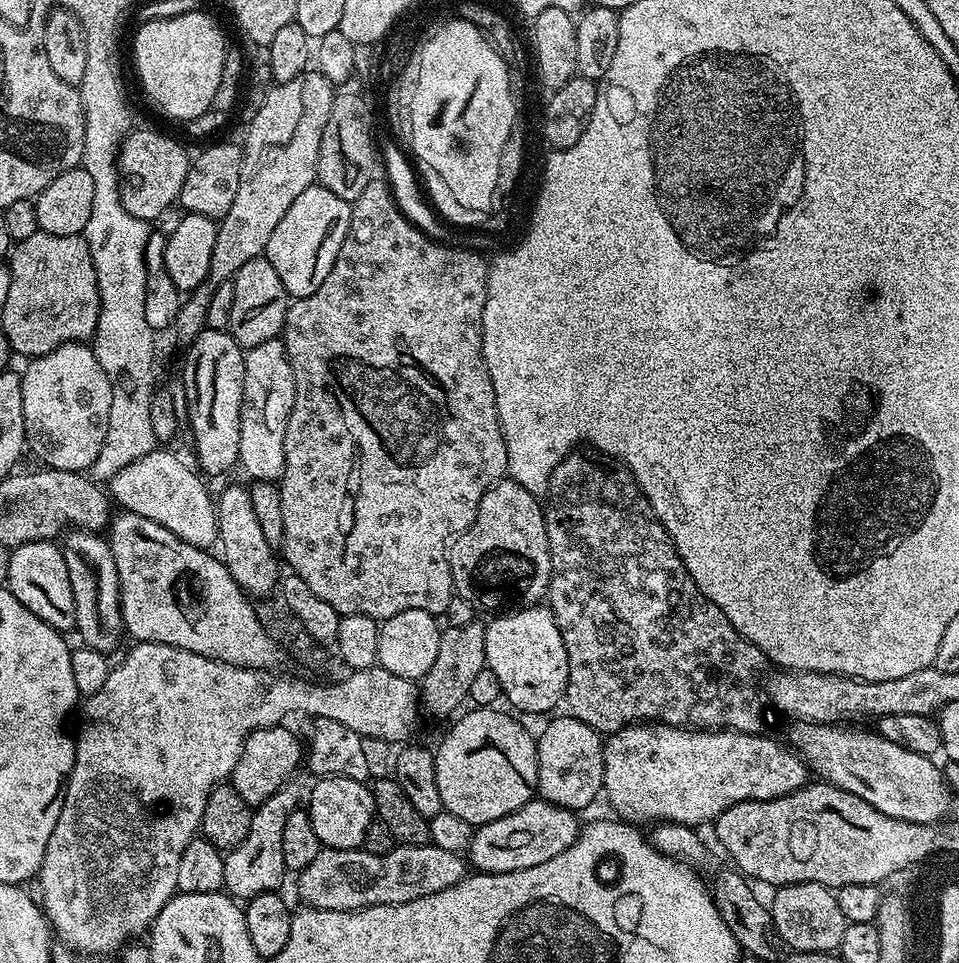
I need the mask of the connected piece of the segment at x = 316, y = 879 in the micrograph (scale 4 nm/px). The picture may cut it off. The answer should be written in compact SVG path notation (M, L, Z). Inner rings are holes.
M429 842L400 844L386 854L370 854L363 847L350 850L321 847L320 852L314 854L314 862L303 868L295 880L296 892L307 907L359 912L362 908L414 902L414 898L450 890L450 886L462 882L469 872L469 865L461 853L442 850Z

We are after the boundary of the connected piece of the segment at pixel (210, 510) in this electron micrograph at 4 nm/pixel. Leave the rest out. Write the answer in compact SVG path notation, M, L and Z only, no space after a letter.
M155 448L138 461L123 467L108 482L111 499L120 504L123 511L139 514L165 526L184 542L202 549L217 543L217 518L215 501L209 494L203 477L193 470L172 451Z

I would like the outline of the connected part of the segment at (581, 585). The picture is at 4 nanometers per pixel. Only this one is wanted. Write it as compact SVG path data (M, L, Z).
M573 450L554 470L548 479L548 495L544 504L544 521L546 522L546 542L550 546L552 559L552 577L548 583L547 607L552 609L552 617L562 634L562 642L568 655L568 685L564 691L564 700L568 704L567 711L574 718L586 722L586 726L595 728L601 734L611 734L631 724L641 722L659 722L675 728L689 730L727 730L730 732L751 732L760 734L764 728L765 701L762 699L762 676L760 671L766 665L766 657L762 649L754 646L734 626L730 626L730 618L698 590L694 578L686 570L680 555L670 551L668 531L650 506L646 494L638 486L634 474L627 464L603 452L595 450Z

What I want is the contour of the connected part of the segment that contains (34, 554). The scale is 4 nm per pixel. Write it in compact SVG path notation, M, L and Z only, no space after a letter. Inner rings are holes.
M50 540L26 542L11 549L10 570L8 571L7 589L42 622L46 622L57 632L68 634L75 629L74 593L70 588L69 571L66 570L66 559L59 543Z

